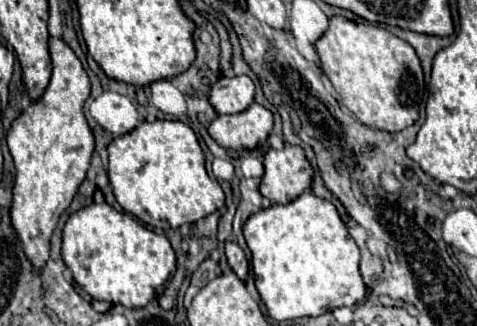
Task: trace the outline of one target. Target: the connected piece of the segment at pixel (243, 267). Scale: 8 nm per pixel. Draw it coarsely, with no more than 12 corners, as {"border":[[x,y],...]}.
{"border":[[235,241],[225,243],[225,257],[237,277],[245,281],[249,263]]}

